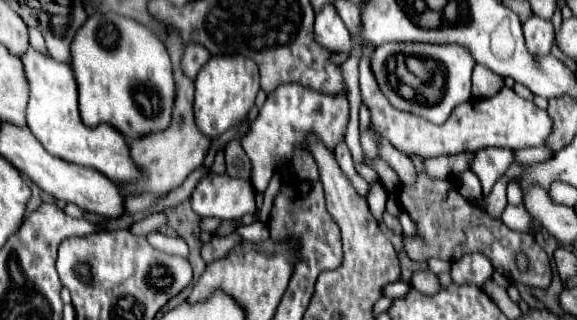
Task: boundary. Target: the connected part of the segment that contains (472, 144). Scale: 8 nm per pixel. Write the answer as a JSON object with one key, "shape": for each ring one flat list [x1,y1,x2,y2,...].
{"shape":[[372,44,362,46,360,56,360,90,362,90,362,102,370,106,374,128,394,144,404,156,444,156,444,154,460,154,466,150,482,150,488,146,498,148,530,148,530,146,542,146,546,142,546,136,550,136,550,130,554,128,554,122,550,120,546,110,540,110,534,102,520,98,510,88,502,88,498,96,492,98,470,98,458,108,454,108,452,116,446,120,446,124,430,124,426,118,418,118,410,112,402,112,394,108,386,96,382,96,382,90,378,88,378,82,374,80,374,74,370,72,370,56,374,54]]}

